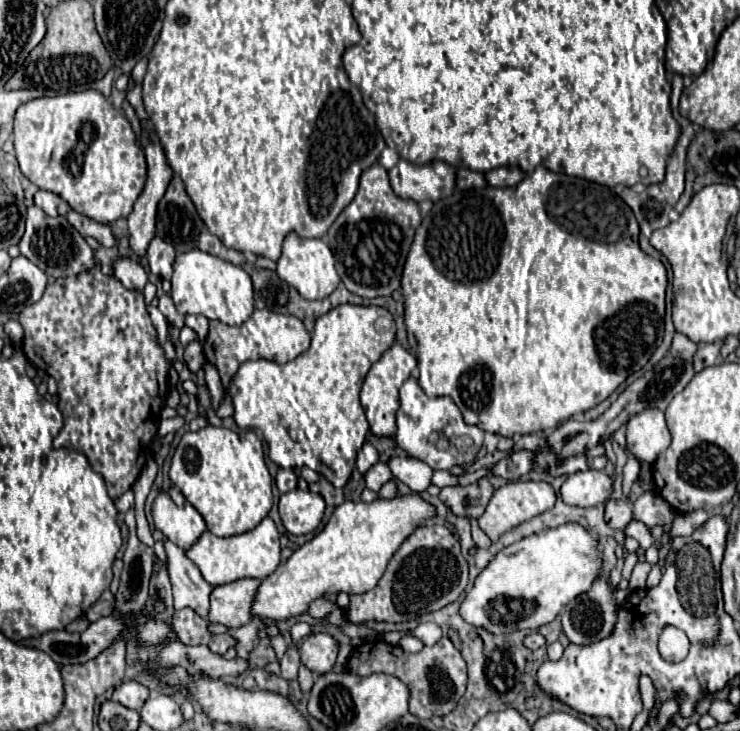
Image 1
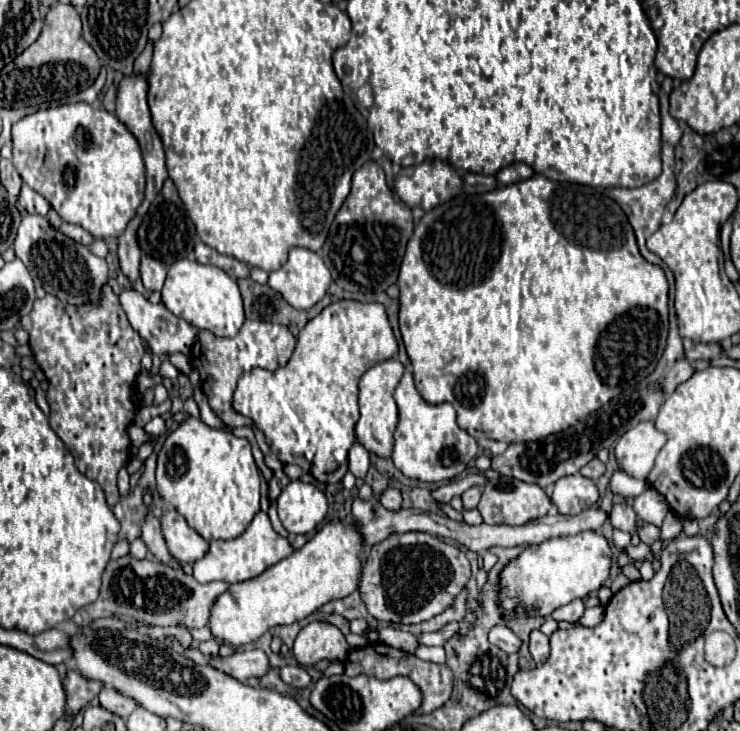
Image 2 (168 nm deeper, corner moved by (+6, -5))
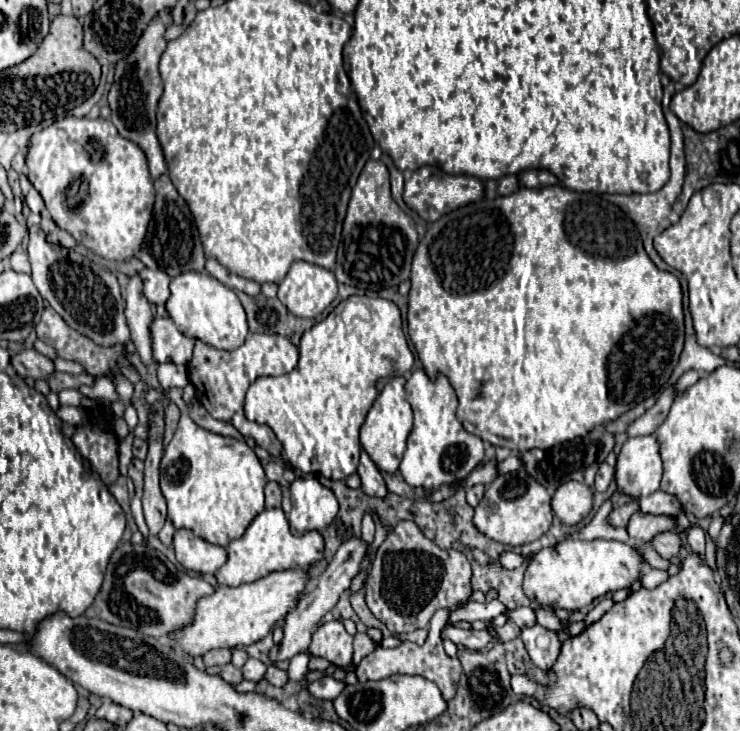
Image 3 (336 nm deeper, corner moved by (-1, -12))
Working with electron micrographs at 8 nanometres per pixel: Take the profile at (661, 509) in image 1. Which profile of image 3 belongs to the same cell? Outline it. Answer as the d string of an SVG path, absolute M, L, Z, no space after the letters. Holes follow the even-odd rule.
M662 490L640 498L638 504L644 514L652 514L652 516L676 516L682 510L680 502L672 494L666 494Z

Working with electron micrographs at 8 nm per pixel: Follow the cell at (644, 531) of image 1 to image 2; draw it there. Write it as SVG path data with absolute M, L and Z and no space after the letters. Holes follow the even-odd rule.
M643 523L643 527L639 529L639 537L643 543L655 543L655 541L661 541L661 529L657 525L649 525L649 523Z

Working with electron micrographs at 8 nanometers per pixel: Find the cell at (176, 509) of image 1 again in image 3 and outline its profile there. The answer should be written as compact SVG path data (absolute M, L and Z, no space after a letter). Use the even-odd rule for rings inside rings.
M180 528L174 534L176 560L186 568L202 574L214 574L226 560L226 550L222 546L210 544L202 538L196 538L190 530Z

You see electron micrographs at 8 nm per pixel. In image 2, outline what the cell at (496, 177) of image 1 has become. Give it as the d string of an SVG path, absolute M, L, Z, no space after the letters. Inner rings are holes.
M509 165L497 173L497 181L499 181L499 185L509 185L509 183L519 181L519 175L517 175L515 167Z

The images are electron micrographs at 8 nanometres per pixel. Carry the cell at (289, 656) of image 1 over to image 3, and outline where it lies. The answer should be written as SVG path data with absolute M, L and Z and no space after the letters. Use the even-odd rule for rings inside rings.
M322 678L320 682L316 680L316 682L308 682L308 692L314 696L314 698L320 698L320 700L334 700L340 692L342 692L342 688L344 688L344 684L340 682L340 680L334 680L334 678Z

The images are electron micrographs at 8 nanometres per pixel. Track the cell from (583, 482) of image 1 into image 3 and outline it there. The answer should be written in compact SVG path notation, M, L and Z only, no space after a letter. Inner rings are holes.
M574 480L564 482L552 498L552 510L564 526L576 526L592 510L592 490Z

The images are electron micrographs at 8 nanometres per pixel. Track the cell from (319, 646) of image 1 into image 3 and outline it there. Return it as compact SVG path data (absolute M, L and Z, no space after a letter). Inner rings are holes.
M332 620L316 628L308 646L308 654L326 658L336 666L346 666L352 662L352 642L354 638L344 630L342 622Z

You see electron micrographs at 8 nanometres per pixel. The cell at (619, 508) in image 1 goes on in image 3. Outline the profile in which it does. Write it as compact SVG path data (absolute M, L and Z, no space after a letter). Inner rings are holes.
M634 512L628 520L626 530L632 538L650 542L658 532L674 530L674 518L670 518L670 516L648 516L642 512Z

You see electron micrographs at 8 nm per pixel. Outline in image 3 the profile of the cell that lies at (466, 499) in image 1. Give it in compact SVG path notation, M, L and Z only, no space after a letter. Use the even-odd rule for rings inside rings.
M482 484L472 486L472 488L466 490L466 502L468 502L472 508L478 506L478 502L482 500L482 496L484 496L484 486L482 486Z

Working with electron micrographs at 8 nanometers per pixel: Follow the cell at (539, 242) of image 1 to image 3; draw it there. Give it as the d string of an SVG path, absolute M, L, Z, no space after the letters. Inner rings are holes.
M562 186L546 188L520 188L510 196L500 196L494 200L478 200L462 206L434 224L420 240L411 264L410 291L408 294L408 336L418 352L428 378L444 374L458 396L458 420L470 432L490 442L492 446L510 448L516 452L526 452L532 448L548 450L556 444L586 436L594 426L616 420L620 414L628 412L638 398L638 404L652 396L658 388L664 388L676 366L676 360L684 344L684 314L682 314L682 290L680 282L672 272L660 272L648 258L642 238L634 222L614 204L606 202L598 194L574 192ZM636 380L638 390L628 390L628 384Z

